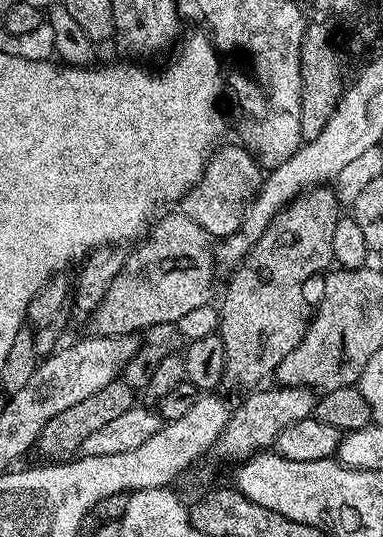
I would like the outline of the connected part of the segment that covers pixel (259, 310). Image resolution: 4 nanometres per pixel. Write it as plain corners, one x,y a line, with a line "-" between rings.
321,185
306,191
281,211
232,273
236,274
227,286
223,306
218,307
217,333
225,344
224,387
258,387
262,383
259,381
266,374
274,375
281,360
297,348
313,317
303,285
314,274
322,275
332,269
333,228
337,228
340,217
341,205
334,189

